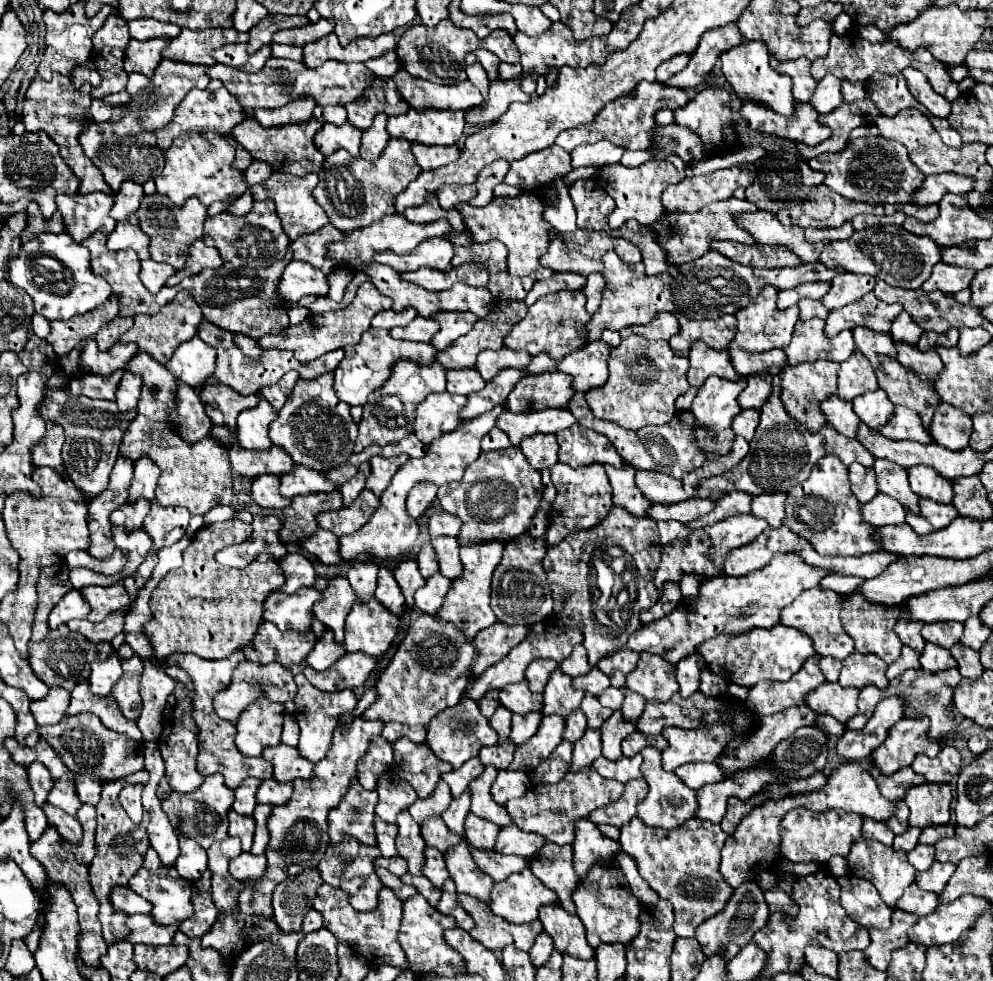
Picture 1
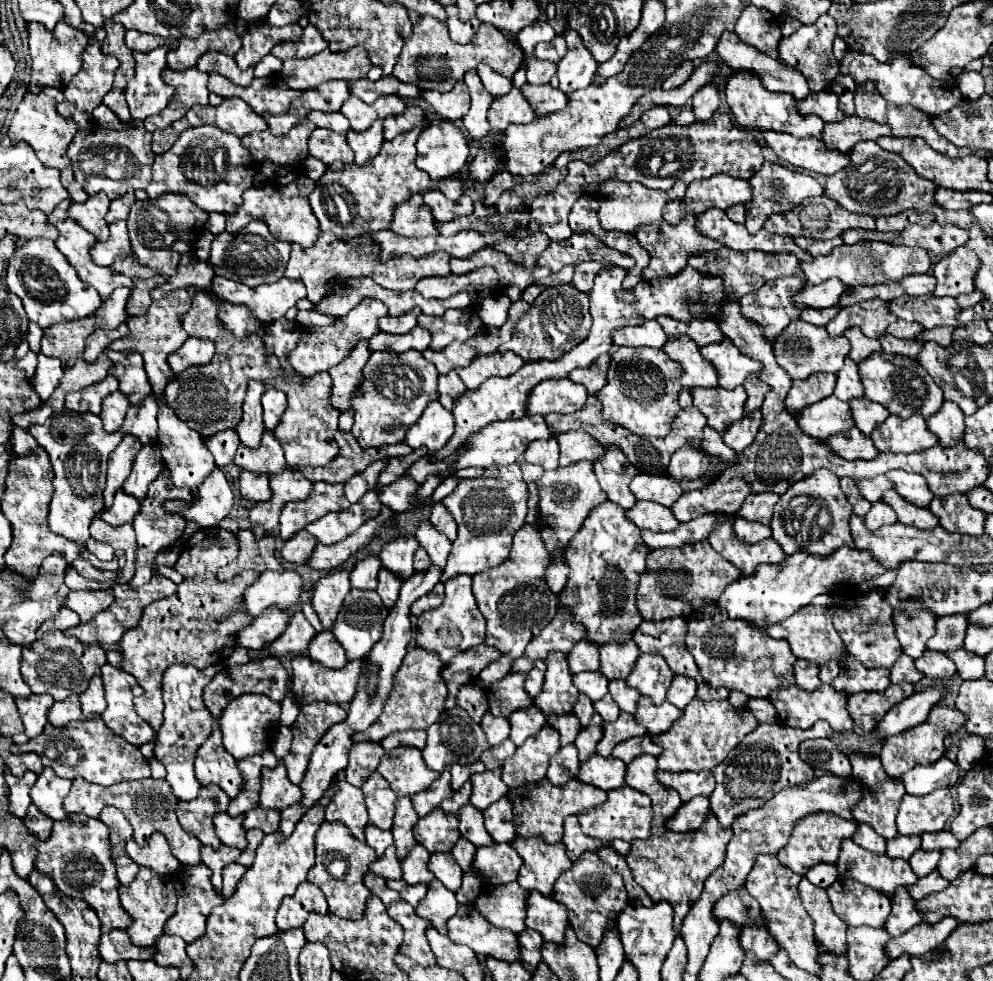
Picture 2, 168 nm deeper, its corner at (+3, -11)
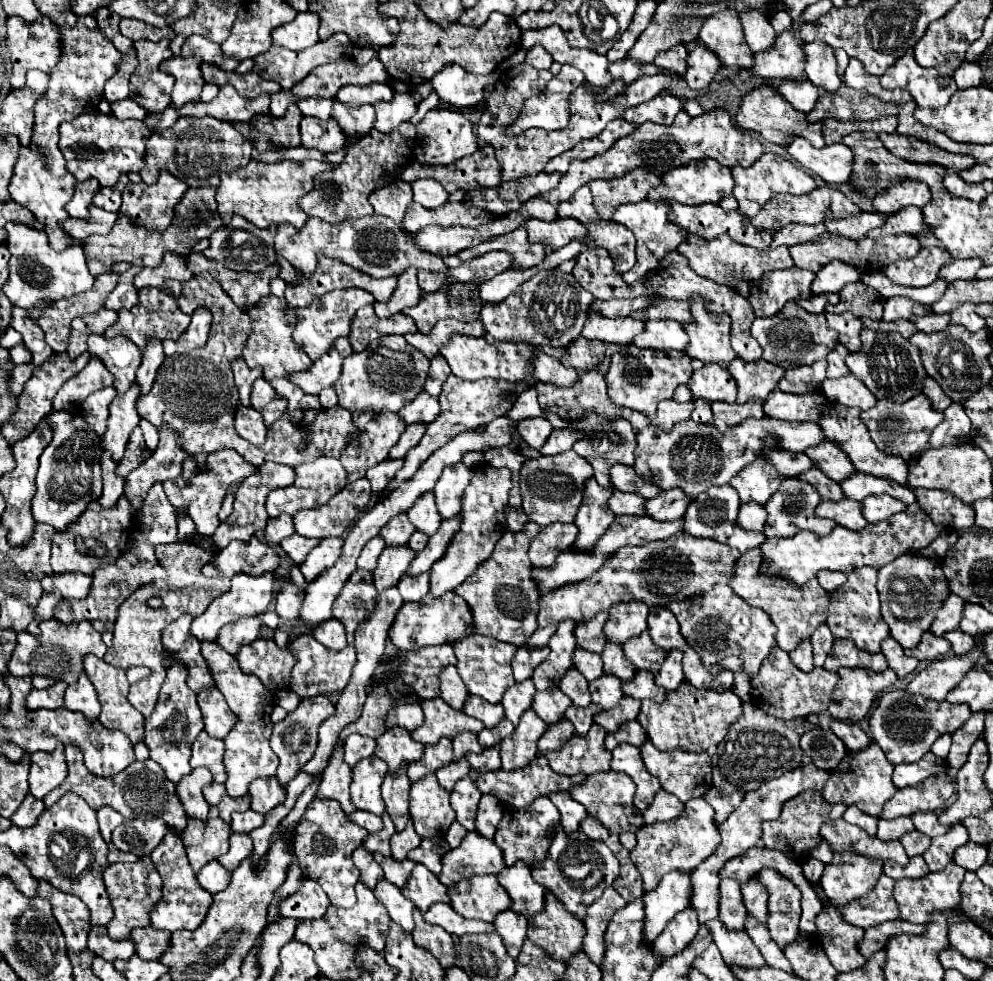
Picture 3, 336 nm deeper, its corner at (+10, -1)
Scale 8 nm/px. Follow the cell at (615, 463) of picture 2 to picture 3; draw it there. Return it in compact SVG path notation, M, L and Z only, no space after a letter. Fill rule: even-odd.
M589 413L585 415L581 421L575 423L577 427L581 427L587 435L583 439L579 439L573 449L583 455L591 467L595 469L595 479L599 485L603 487L611 487L611 479L609 479L609 469L615 463L635 463L635 429L629 425L627 419L609 419L605 415L597 415L597 413ZM599 445L609 445L607 451L599 451Z

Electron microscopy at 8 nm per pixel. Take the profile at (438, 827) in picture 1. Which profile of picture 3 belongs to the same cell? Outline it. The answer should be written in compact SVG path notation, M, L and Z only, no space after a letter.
M427 775L411 785L409 813L419 837L443 837L455 821L449 793L441 789L435 775Z

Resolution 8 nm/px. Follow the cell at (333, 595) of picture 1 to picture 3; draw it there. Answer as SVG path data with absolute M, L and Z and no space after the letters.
M339 537L321 539L321 543L315 549L311 549L307 559L301 563L301 573L305 581L307 583L315 581L315 577L319 577L323 569L329 569L329 565L335 565L335 561L341 555L341 547L343 547L343 539Z

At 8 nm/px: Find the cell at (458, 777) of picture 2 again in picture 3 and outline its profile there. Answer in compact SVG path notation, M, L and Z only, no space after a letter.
M459 733L453 739L453 761L463 759L467 753L481 753L483 747L477 743L477 735L473 733Z

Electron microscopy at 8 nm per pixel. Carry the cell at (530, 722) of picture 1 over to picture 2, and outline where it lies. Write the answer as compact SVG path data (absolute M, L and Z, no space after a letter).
M530 705L522 711L514 711L508 717L510 725L512 725L512 733L510 739L516 745L522 745L528 737L534 737L544 725L546 725L546 717L542 715L542 711L536 705Z

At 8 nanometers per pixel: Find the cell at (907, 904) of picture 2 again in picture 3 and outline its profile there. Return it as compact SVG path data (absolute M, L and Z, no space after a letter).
M883 875L879 877L875 889L867 897L859 901L851 901L845 907L837 907L837 909L841 911L845 921L861 929L869 929L885 921L899 919L899 907L893 899L893 887L895 887L895 881Z

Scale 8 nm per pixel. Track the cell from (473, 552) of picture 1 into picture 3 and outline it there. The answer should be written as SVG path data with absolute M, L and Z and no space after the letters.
M447 591L443 597L431 597L429 593L419 603L401 605L389 629L389 637L393 645L397 645L401 651L409 651L427 645L443 645L459 641L467 637L467 625L471 625L471 609L467 609L467 603L463 603L463 599L455 591Z

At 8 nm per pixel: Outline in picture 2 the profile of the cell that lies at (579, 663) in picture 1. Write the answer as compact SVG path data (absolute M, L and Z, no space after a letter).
M582 639L574 649L568 653L568 663L572 673L580 671L598 671L600 659L598 659L598 645L590 643L588 639Z

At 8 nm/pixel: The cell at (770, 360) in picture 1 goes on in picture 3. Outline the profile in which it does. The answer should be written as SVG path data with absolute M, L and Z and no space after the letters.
M693 299L691 313L695 315L695 323L685 325L689 335L687 355L705 365L719 365L723 369L735 359L735 351L729 341L729 317L727 315L709 315L701 299Z

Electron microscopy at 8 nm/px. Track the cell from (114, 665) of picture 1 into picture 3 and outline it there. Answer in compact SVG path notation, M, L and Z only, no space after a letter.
M81 673L77 683L67 687L67 691L65 691L65 707L69 711L81 711L89 719L95 719L99 715L99 711L101 711L99 697L97 697L95 687L91 685L91 681L89 681L89 677L85 673Z

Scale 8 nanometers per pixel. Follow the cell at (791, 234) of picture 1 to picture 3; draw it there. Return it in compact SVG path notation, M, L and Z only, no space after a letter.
M671 203L671 221L675 225L695 233L699 237L715 239L719 235L729 235L741 245L751 245L757 249L767 249L771 245L773 231L755 229L739 211L723 211L719 205L675 205Z

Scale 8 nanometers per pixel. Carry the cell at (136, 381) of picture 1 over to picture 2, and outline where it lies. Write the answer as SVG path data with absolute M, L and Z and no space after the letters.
M114 391L112 395L106 395L102 401L102 411L100 411L100 419L106 431L118 431L122 427L122 421L126 417L130 403L126 399L126 395L122 395L120 391Z

